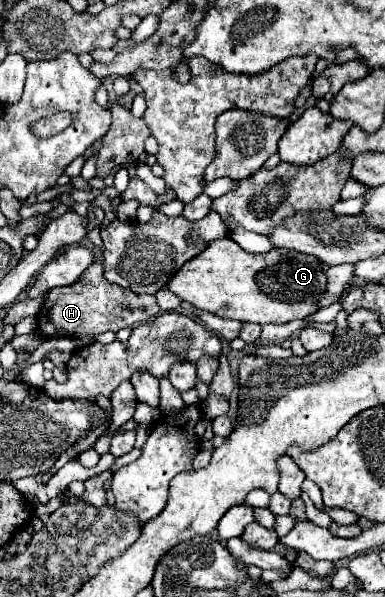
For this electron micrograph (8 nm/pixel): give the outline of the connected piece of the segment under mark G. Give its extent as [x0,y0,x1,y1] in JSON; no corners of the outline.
[169,238,327,324]

